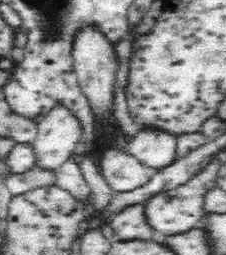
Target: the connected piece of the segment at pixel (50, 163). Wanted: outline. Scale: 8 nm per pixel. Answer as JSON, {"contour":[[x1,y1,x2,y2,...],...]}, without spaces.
{"contour":[[53,109,52,113,38,123,36,139,30,145,35,157,35,167,54,174,66,160,73,158,71,152,75,150,80,136,81,129,79,129,77,119,67,109]]}

